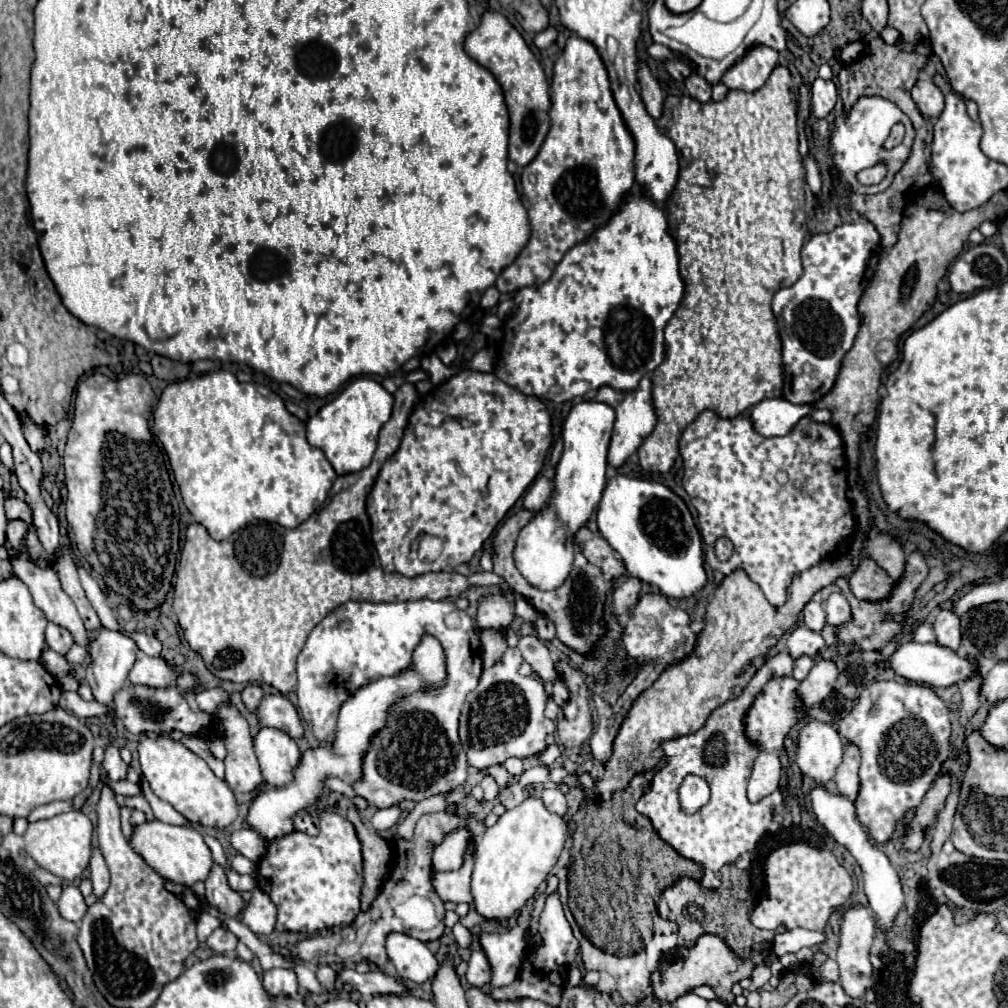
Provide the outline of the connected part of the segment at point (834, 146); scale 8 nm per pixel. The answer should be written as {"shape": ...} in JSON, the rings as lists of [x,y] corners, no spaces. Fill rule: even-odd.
{"shape":[[[861,98],[857,104],[851,108],[849,114],[841,114],[835,118],[835,128],[831,132],[831,152],[833,152],[833,162],[841,170],[845,182],[857,192],[857,194],[877,194],[881,192],[879,188],[887,188],[893,182],[893,176],[899,172],[899,168],[905,164],[905,160],[911,154],[912,145],[915,138],[915,130],[911,120],[889,100],[885,98]],[[901,122],[905,126],[906,132],[903,141],[893,150],[885,150],[884,142],[889,136],[890,128],[893,124]],[[877,162],[887,164],[887,176],[883,178],[881,184],[877,186],[863,186],[857,180],[857,172],[863,168],[869,168]]]}

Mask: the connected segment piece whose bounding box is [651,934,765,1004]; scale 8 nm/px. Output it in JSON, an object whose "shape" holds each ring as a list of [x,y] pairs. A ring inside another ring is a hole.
{"shape":[[[705,934],[693,948],[673,948],[661,956],[657,970],[651,974],[653,996],[659,1002],[675,1002],[679,996],[691,992],[697,986],[711,986],[719,1000],[723,1000],[725,1004],[733,1004],[735,996],[731,992],[731,986],[743,978],[749,978],[753,968],[763,962],[765,960],[761,954],[753,954],[753,958],[747,962],[737,960],[737,956],[731,954],[731,950],[721,942],[719,936]]]}

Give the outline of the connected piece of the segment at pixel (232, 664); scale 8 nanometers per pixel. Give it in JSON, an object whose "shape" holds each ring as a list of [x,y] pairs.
{"shape":[[[403,384],[395,394],[391,420],[379,432],[379,444],[371,464],[359,472],[339,476],[329,492],[329,500],[321,506],[309,520],[299,524],[293,530],[287,530],[279,524],[255,522],[235,532],[229,540],[217,542],[213,540],[201,524],[191,524],[185,534],[185,544],[181,550],[177,582],[173,592],[173,610],[179,618],[179,626],[183,630],[189,646],[203,658],[207,670],[221,680],[249,684],[269,684],[277,688],[281,694],[293,692],[297,686],[295,676],[295,660],[303,650],[303,644],[309,632],[337,606],[349,600],[369,600],[369,602],[399,602],[399,600],[443,600],[457,598],[465,588],[470,586],[497,586],[501,592],[509,592],[509,584],[493,574],[480,571],[465,577],[457,572],[429,572],[415,578],[407,578],[401,574],[385,574],[375,558],[373,542],[371,542],[371,526],[369,516],[365,512],[367,494],[377,478],[381,464],[399,448],[409,416],[419,402],[421,394],[413,384]]]}

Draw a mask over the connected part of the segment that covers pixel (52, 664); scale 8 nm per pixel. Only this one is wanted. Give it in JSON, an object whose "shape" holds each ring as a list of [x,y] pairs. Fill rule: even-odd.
{"shape":[[[43,652],[41,660],[43,660],[43,666],[47,668],[47,672],[51,672],[51,676],[55,676],[55,680],[61,680],[71,670],[65,656],[61,656],[57,652]]]}

